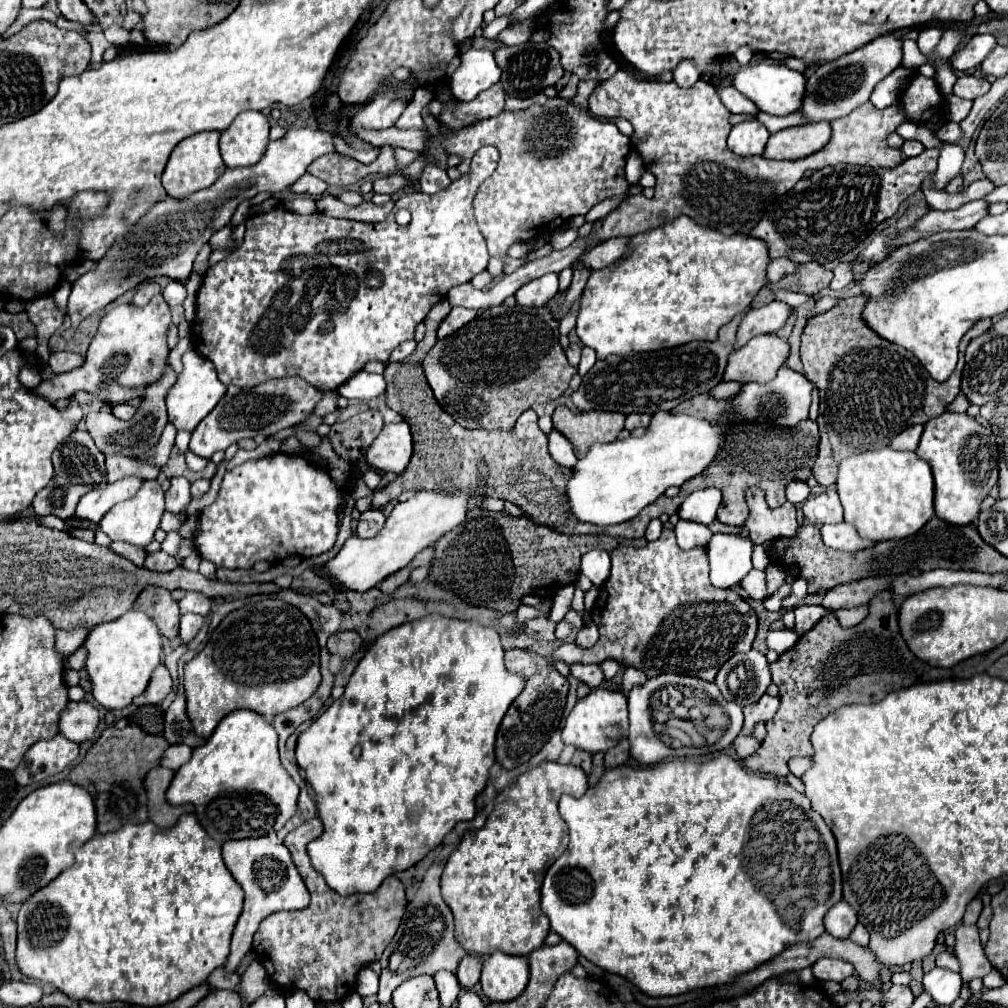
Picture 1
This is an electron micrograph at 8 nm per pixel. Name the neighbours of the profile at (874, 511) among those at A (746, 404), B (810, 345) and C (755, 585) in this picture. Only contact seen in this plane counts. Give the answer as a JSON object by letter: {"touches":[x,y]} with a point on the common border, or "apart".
{"A":"apart","B":{"touches":[856,454]},"C":"apart"}

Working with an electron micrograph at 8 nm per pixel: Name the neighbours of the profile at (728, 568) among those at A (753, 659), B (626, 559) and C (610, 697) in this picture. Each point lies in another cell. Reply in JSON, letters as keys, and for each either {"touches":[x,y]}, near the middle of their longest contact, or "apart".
{"A":"apart","B":{"touches":[709,576]},"C":"apart"}

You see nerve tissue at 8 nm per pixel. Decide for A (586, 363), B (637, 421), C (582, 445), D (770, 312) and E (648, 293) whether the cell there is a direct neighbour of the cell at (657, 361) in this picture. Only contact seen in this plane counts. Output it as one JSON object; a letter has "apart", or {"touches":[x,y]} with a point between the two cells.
{"A":{"touches":[591,368]},"B":{"touches":[639,412]},"C":{"touches":[604,410]},"D":{"touches":[736,331]},"E":{"touches":[671,347]}}

